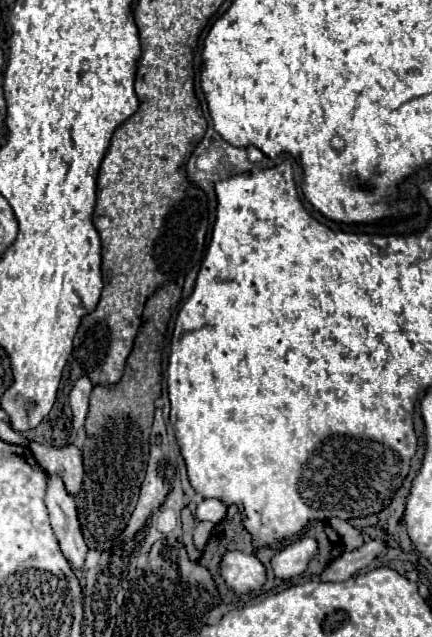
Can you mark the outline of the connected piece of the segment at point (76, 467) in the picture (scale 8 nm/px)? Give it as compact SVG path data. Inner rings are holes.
M30 442L28 448L32 450L36 462L52 474L58 474L64 480L64 486L68 490L68 494L76 496L78 490L82 488L82 452L78 450L78 446L68 446L68 450L62 452L44 452L44 446Z

